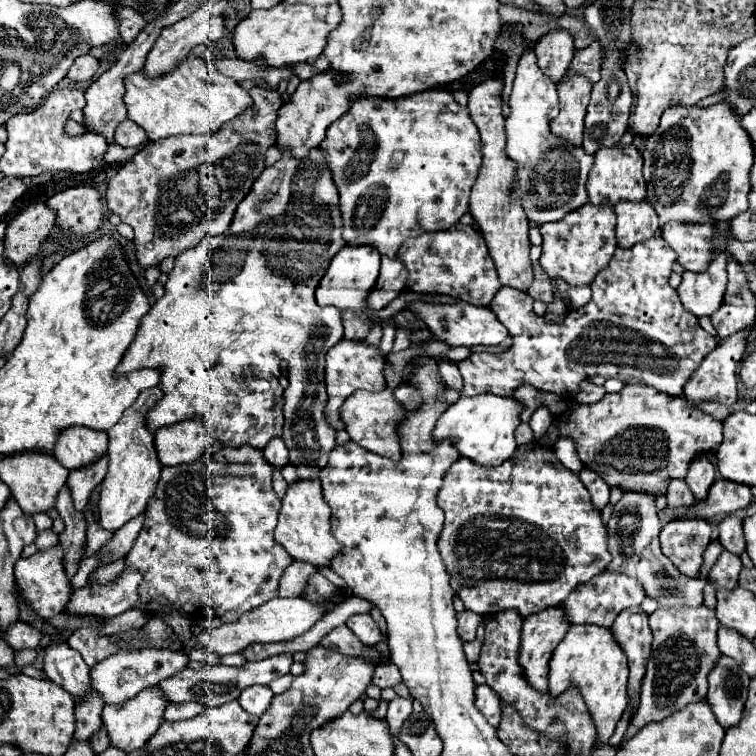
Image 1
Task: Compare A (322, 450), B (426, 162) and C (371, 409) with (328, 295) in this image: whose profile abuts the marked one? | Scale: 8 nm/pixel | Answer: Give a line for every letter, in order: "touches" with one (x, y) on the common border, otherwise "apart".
A: touches (320, 280)
B: touches (366, 244)
C: apart

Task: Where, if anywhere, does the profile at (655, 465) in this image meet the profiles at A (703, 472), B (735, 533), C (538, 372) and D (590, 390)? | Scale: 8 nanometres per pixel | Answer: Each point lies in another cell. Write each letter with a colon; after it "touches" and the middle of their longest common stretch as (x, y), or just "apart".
A: touches (693, 457)
B: apart
C: touches (654, 388)
D: touches (594, 402)

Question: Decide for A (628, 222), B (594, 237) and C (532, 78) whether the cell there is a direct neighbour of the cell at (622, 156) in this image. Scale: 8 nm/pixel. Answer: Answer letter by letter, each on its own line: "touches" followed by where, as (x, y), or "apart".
A: touches (629, 200)
B: touches (600, 203)
C: touches (588, 176)

